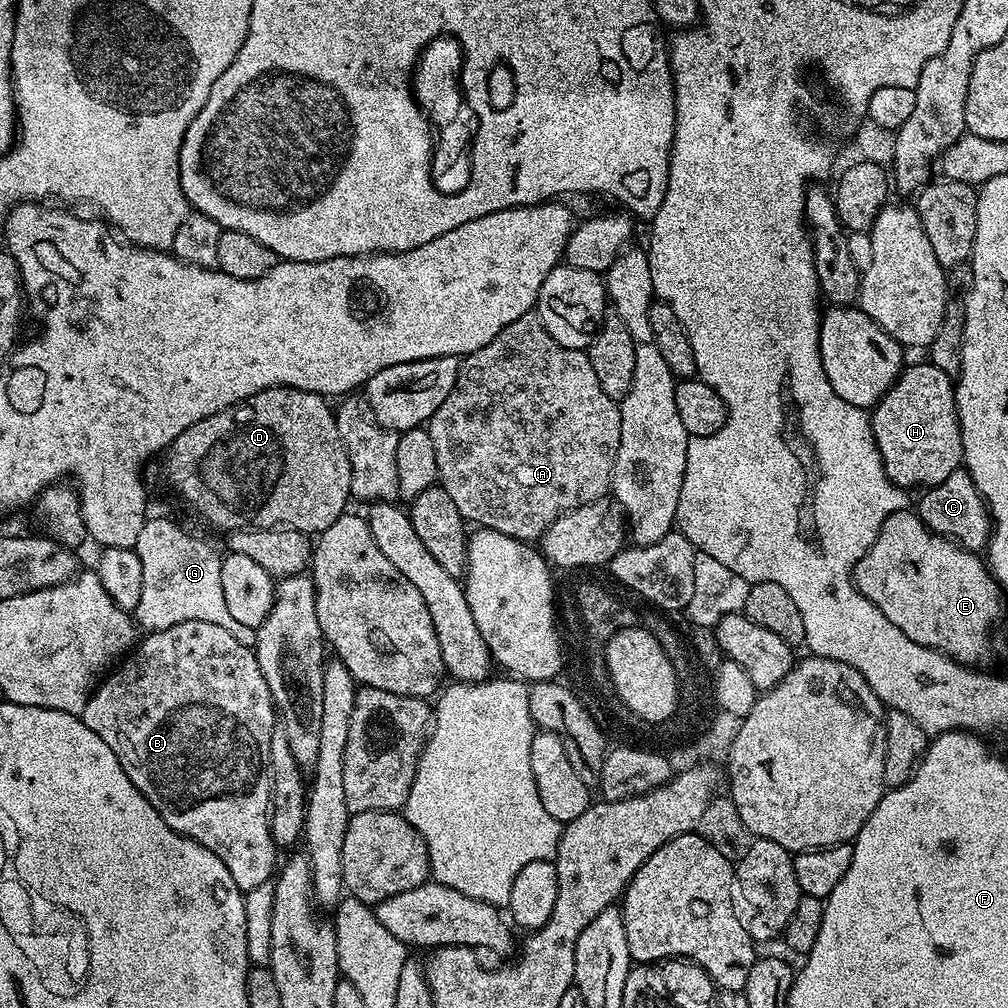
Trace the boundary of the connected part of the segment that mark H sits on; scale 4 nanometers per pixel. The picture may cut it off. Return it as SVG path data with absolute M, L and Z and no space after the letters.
M909 363L870 412L882 466L888 477L905 490L912 490L915 484L931 486L942 482L964 463L956 384L938 366L923 363Z

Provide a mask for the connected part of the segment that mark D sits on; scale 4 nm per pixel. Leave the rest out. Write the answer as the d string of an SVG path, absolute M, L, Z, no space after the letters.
M267 388L245 400L230 405L218 414L210 414L210 418L202 418L202 422L194 422L174 442L169 444L163 453L164 472L168 475L168 484L209 524L212 528L221 528L224 534L242 532L253 528L293 528L299 532L319 534L326 530L338 517L345 515L344 508L350 501L350 458L346 446L342 442L342 434L338 434L336 414L333 405L316 392L307 392L297 388Z

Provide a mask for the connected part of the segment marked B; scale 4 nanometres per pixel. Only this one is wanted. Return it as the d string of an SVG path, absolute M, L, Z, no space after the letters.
M191 620L178 622L178 626L170 626L166 630L149 632L131 649L127 659L115 670L109 671L97 684L95 692L86 702L82 719L86 726L90 726L90 730L94 730L94 734L98 734L98 738L102 738L102 742L106 742L106 746L110 746L110 750L114 750L122 770L126 770L126 778L130 778L130 782L138 786L146 802L150 802L150 806L154 806L154 810L162 814L166 826L206 846L206 850L218 854L218 858L222 858L226 865L226 870L230 870L230 878L234 878L241 892L254 890L254 886L262 886L273 879L278 868L278 849L272 837L268 817L272 806L272 738L278 728L278 713L272 702L270 686L266 686L266 678L258 666L258 658L253 649L242 646L242 642L238 642L238 638L230 634L230 630L214 626L214 622Z

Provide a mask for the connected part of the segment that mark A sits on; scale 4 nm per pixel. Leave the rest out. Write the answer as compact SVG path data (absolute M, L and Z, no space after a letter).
M535 311L522 314L522 318L514 318L514 322L510 322L510 326L506 326L506 330L502 330L494 337L486 346L482 346L482 350L474 350L470 355L463 357L460 360L460 369L458 370L458 378L454 382L454 390L450 390L450 394L446 394L446 402L442 402L442 406L438 406L438 410L434 410L434 414L427 422L427 430L430 434L430 439L434 442L434 454L438 457L438 474L440 479L438 481L439 487L446 490L446 494L450 494L454 506L458 506L458 514L462 514L465 522L472 526L479 526L481 528L489 528L490 530L498 530L498 534L506 534L510 538L519 540L521 542L536 542L543 537L544 531L554 523L562 514L566 514L570 510L579 508L582 504L594 504L603 501L609 495L612 487L612 471L614 470L614 462L618 454L618 446L622 438L622 414L620 413L620 406L617 401L610 398L610 394L602 391L602 386L598 386L598 377L594 375L594 366L590 366L590 358L587 351L582 348L567 348L562 346L548 331L545 330L543 322L540 317L536 315Z

